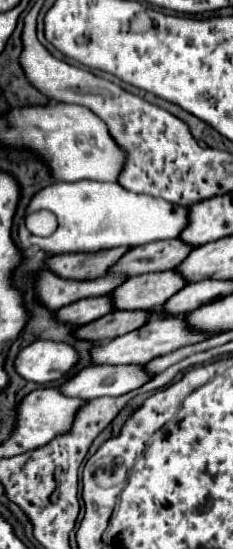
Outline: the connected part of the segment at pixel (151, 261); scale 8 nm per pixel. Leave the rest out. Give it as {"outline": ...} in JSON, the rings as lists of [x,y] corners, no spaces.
{"outline":[[[181,238],[175,240],[157,240],[143,246],[131,248],[111,272],[125,272],[127,276],[137,276],[145,272],[163,272],[169,268],[177,268],[185,256],[193,250],[191,244]]]}

